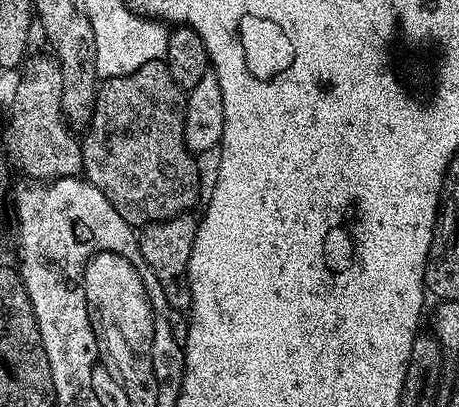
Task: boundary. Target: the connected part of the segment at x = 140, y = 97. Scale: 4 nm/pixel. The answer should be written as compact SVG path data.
M161 60L148 62L130 74L104 79L102 86L105 87L102 90L100 87L99 94L105 97L105 106L94 105L93 117L87 126L89 131L80 139L84 177L111 200L115 212L134 228L144 228L153 222L178 218L180 214L192 211L197 202L201 174L197 171L198 159L185 145L187 94L172 79L166 63Z

